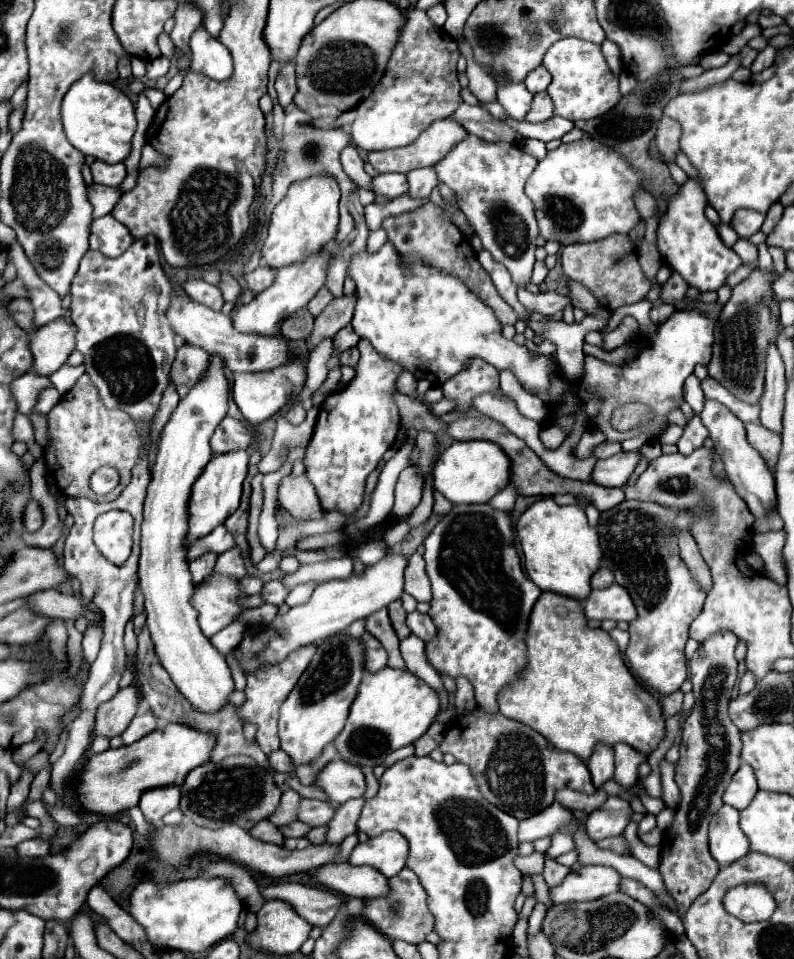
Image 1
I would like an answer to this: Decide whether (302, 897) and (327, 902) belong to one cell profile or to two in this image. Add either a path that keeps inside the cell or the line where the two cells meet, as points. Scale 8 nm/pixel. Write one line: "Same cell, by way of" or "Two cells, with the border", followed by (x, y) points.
Same cell, by way of (314, 903)

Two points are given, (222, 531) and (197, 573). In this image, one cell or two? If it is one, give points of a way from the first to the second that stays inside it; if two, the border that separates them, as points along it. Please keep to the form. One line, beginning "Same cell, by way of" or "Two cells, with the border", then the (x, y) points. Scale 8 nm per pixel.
Two cells, with the border (189, 562), (209, 551), (219, 555)

